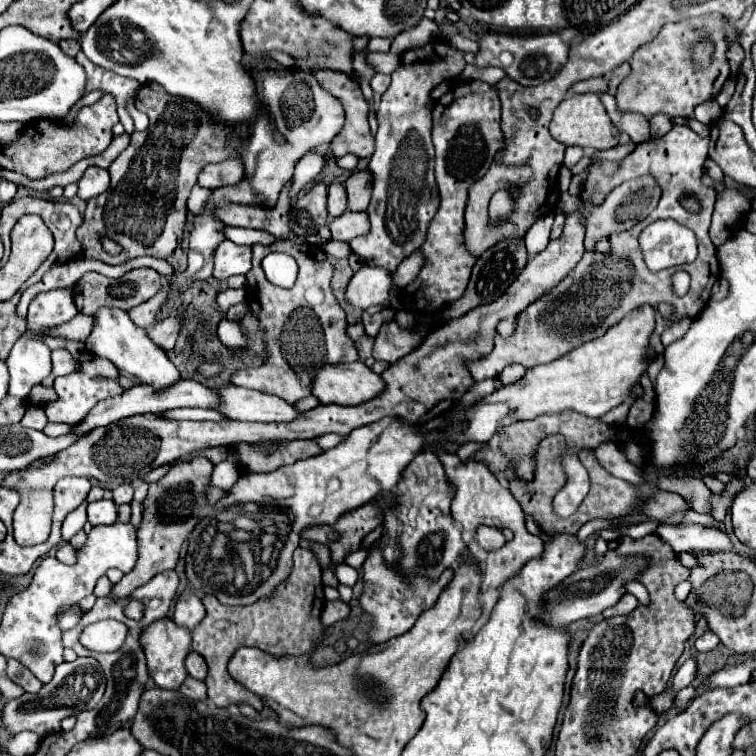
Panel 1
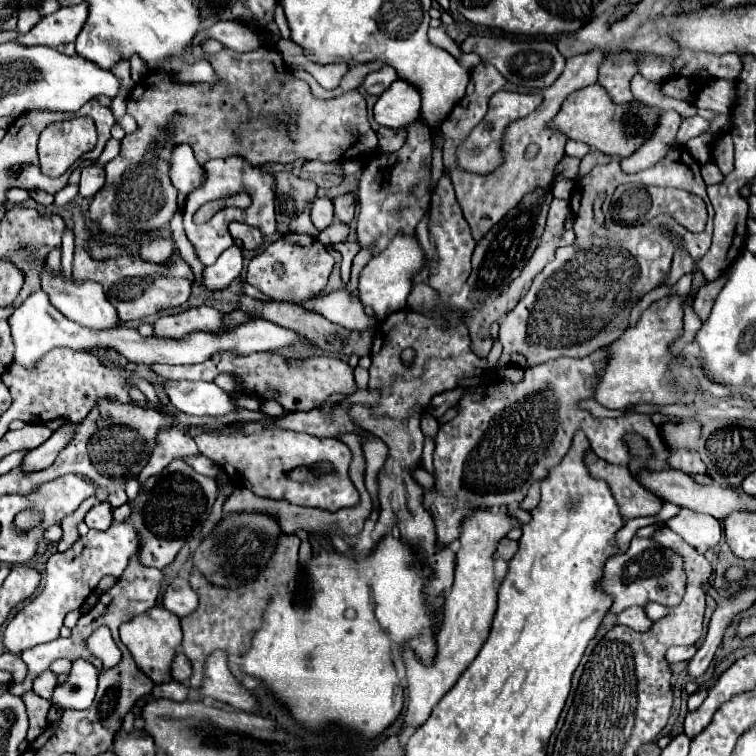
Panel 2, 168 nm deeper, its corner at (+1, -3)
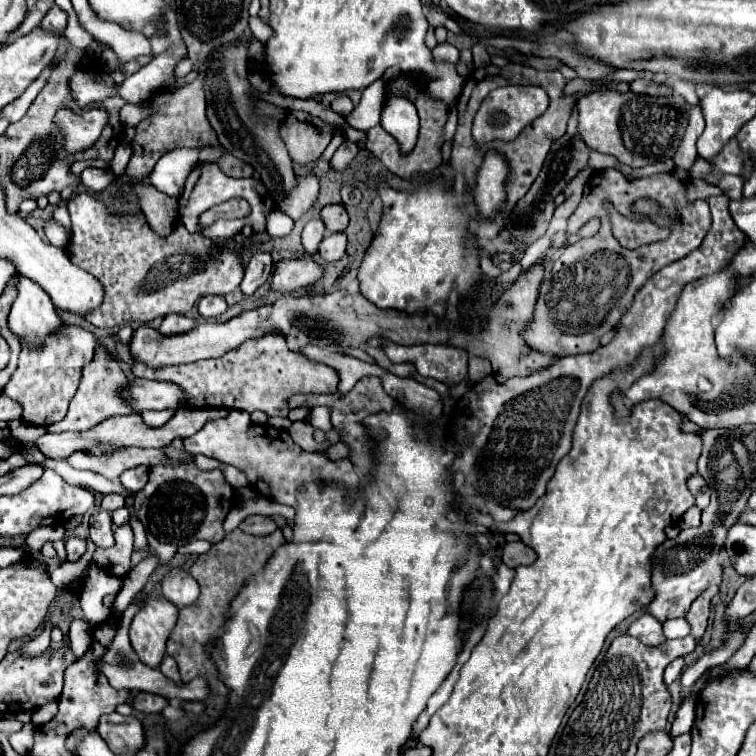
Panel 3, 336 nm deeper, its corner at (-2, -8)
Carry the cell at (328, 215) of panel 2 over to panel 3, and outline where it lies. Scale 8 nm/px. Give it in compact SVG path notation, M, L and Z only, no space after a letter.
M315 218L315 220L309 220L307 226L303 228L303 234L301 234L301 242L303 242L303 248L307 254L315 254L317 252L317 246L319 242L325 238L325 224L321 218Z

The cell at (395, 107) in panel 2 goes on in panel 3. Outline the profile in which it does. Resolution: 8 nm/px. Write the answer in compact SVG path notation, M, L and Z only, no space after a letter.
M389 98L381 110L381 126L399 140L401 150L413 150L419 132L419 118L415 106L407 98Z

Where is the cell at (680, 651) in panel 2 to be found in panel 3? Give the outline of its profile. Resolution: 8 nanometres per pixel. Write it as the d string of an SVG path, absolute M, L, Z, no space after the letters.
M679 658L679 660L673 660L667 668L665 668L665 674L663 674L663 682L669 686L675 678L679 678L681 676L681 672L683 672L683 658Z

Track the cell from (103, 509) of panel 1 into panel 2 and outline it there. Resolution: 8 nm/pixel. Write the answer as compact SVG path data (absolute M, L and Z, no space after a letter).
M104 501L104 503L98 503L98 505L94 505L88 513L86 513L86 519L84 519L84 523L88 525L88 527L92 527L92 529L98 529L98 531L106 531L112 523L114 523L114 519L112 519L112 507L110 507L110 503L108 501Z

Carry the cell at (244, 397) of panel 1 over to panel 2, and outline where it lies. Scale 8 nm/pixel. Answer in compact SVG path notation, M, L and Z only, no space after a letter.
M164 381L164 389L172 401L172 405L188 415L210 415L222 417L234 411L242 411L236 403L232 403L232 395L220 389L216 383L206 381Z

